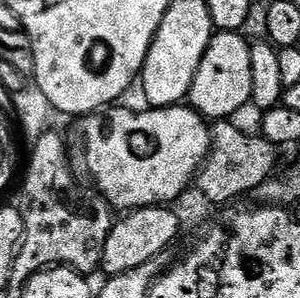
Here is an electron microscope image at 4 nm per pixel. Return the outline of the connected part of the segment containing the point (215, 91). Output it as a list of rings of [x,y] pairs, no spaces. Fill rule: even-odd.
[[[237,31],[214,32],[211,43],[207,47],[207,55],[203,55],[203,63],[199,63],[199,71],[195,71],[195,83],[191,83],[188,104],[206,119],[229,119],[240,111],[244,105],[250,104],[251,95],[251,51],[250,42]]]

